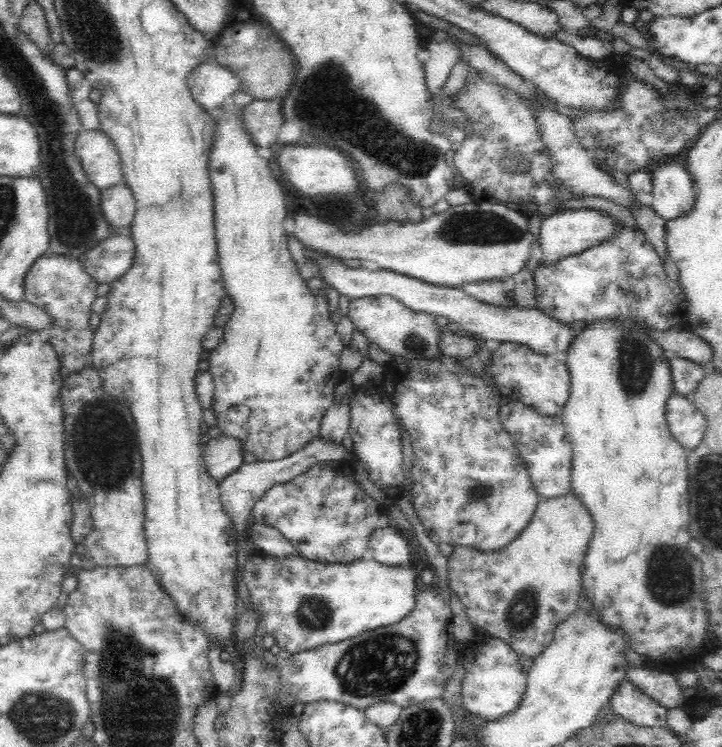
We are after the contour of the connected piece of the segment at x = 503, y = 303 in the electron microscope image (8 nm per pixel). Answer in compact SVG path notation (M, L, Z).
M490 279L484 282L468 283L463 286L466 294L478 301L501 307L512 307L518 305L514 301L514 283L510 280Z

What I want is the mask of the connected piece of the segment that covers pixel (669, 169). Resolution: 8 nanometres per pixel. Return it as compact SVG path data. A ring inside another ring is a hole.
M673 159L652 163L647 169L652 179L651 207L666 222L690 214L695 201L693 178L685 165Z

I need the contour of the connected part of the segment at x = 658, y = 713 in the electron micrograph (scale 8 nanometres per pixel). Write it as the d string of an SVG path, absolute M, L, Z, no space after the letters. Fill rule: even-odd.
M622 681L608 706L625 722L644 728L666 727L668 709L632 684Z

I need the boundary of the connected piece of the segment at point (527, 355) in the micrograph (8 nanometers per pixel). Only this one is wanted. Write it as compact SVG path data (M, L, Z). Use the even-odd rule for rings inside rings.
M514 342L498 344L491 354L491 364L481 365L481 368L492 378L504 398L532 407L544 416L558 416L562 412L570 394L570 375L565 361L559 361L555 355L538 354Z

